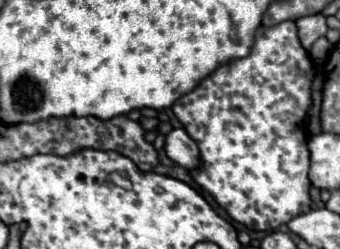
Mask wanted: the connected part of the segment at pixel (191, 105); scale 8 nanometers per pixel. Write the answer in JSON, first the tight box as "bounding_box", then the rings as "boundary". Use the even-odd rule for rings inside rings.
{"bounding_box":[173,22,313,232],"boundary":[[[281,22],[277,24],[277,28],[265,28],[265,26],[259,26],[257,32],[255,32],[255,44],[251,48],[251,54],[245,56],[245,58],[237,58],[233,62],[229,62],[227,66],[221,66],[217,68],[209,78],[205,78],[205,82],[201,82],[193,92],[181,96],[181,100],[177,100],[173,104],[173,112],[175,116],[183,122],[187,134],[197,142],[199,146],[199,152],[201,152],[201,168],[195,168],[191,170],[191,176],[195,178],[195,182],[205,188],[213,198],[215,202],[239,224],[251,228],[251,230],[259,230],[259,232],[271,232],[271,230],[277,230],[281,224],[287,224],[289,220],[293,220],[295,216],[301,216],[305,212],[311,210],[311,198],[309,198],[309,178],[307,178],[307,172],[309,172],[309,152],[307,152],[307,146],[305,146],[305,130],[303,130],[303,120],[305,120],[305,114],[311,106],[311,78],[313,78],[313,62],[311,58],[307,56],[307,52],[303,50],[299,38],[297,38],[297,26],[295,22]]]}

